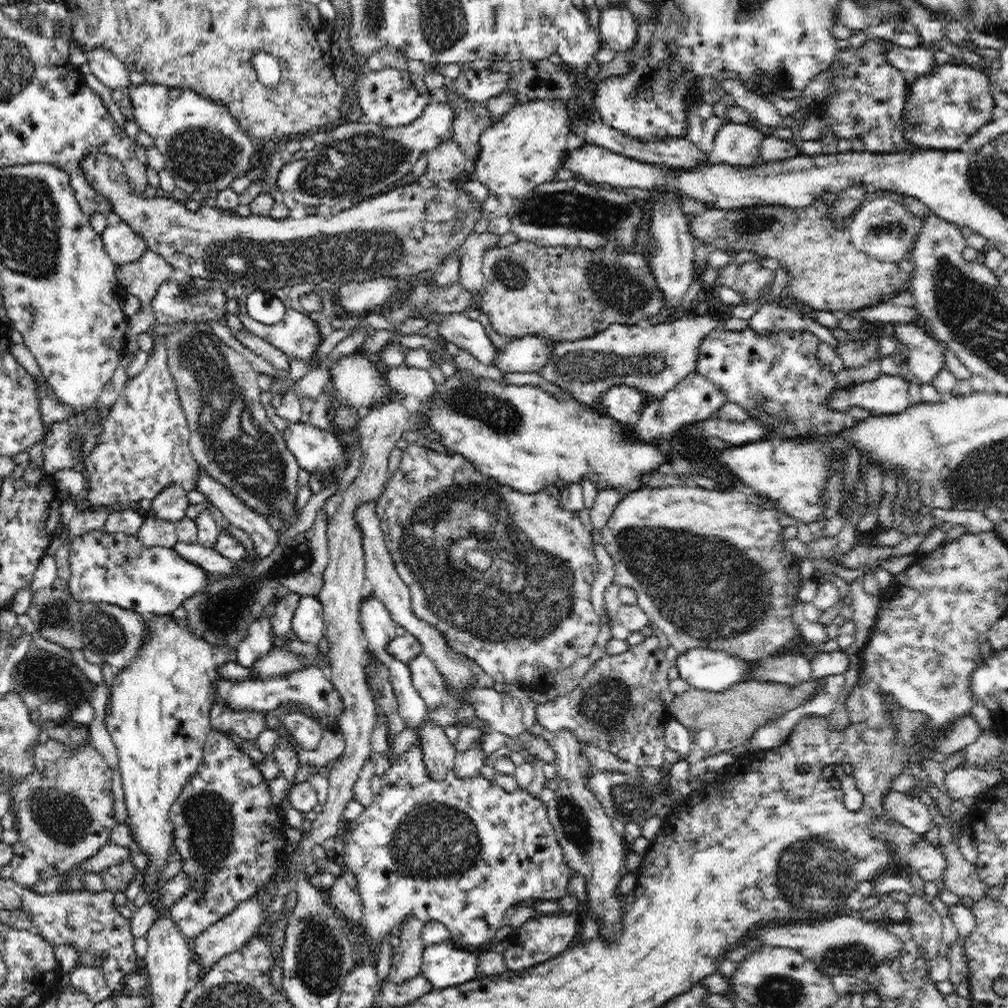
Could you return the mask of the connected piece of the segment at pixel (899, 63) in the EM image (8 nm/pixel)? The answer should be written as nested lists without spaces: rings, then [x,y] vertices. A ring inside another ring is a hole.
[[[892,43],[887,56],[896,68],[904,73],[912,74],[913,77],[930,74],[932,68],[939,65],[934,59],[934,50],[926,47],[903,48]]]

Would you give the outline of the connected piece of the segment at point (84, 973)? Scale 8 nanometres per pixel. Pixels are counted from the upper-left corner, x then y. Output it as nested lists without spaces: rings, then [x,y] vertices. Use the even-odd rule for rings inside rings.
[[[75,966],[69,976],[71,985],[83,992],[92,1003],[102,1002],[113,994],[99,968]]]

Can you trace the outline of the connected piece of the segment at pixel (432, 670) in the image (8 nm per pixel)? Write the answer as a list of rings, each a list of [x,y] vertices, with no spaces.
[[[424,654],[406,662],[411,667],[412,682],[420,697],[431,710],[437,710],[444,704],[447,697],[447,684],[436,665]]]

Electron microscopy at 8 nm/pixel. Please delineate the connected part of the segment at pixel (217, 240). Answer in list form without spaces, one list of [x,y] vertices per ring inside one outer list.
[[[102,154],[88,155],[82,160],[82,167],[86,169],[87,180],[95,187],[95,190],[98,191],[101,196],[106,196],[111,201],[111,205],[114,206],[115,213],[120,216],[120,219],[122,219],[122,223],[128,224],[139,236],[142,236],[142,238],[147,241],[149,250],[159,254],[163,260],[166,260],[166,262],[173,267],[173,269],[181,269],[182,271],[185,271],[189,278],[206,280],[206,282],[220,283],[222,285],[241,284],[246,288],[250,288],[250,290],[254,289],[256,291],[264,291],[267,293],[272,292],[274,289],[284,288],[285,285],[291,288],[298,285],[300,282],[316,284],[324,280],[335,281],[339,284],[351,284],[354,281],[375,280],[378,277],[409,279],[421,272],[434,270],[438,267],[448,258],[456,246],[462,247],[465,244],[467,238],[474,233],[473,229],[474,226],[476,226],[476,222],[481,219],[480,206],[478,206],[470,196],[464,194],[464,191],[461,189],[462,184],[452,182],[451,180],[438,182],[438,184],[427,189],[423,189],[417,182],[396,188],[393,187],[380,195],[355,202],[351,208],[340,212],[340,214],[334,216],[332,219],[324,220],[316,214],[312,216],[307,215],[300,219],[289,217],[276,220],[268,216],[250,215],[246,216],[246,218],[238,215],[233,216],[230,214],[230,211],[225,211],[218,207],[210,208],[204,203],[200,210],[193,213],[186,209],[184,200],[176,201],[174,198],[167,195],[162,197],[155,196],[152,199],[143,198],[143,194],[136,195],[131,191],[129,182],[125,177],[123,164],[119,160],[114,159],[113,156]]]

